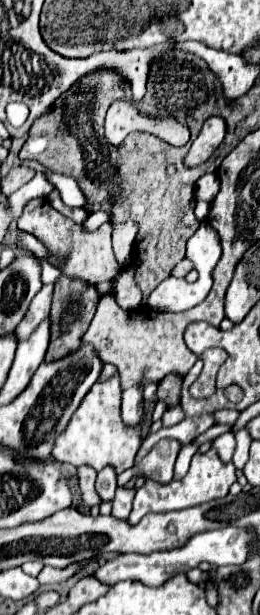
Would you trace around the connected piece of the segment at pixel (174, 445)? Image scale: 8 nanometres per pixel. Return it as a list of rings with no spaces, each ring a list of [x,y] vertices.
[[[160,440],[138,465],[117,476],[118,487],[124,486],[137,475],[152,478],[161,484],[169,483],[180,449],[181,442],[177,440]]]

